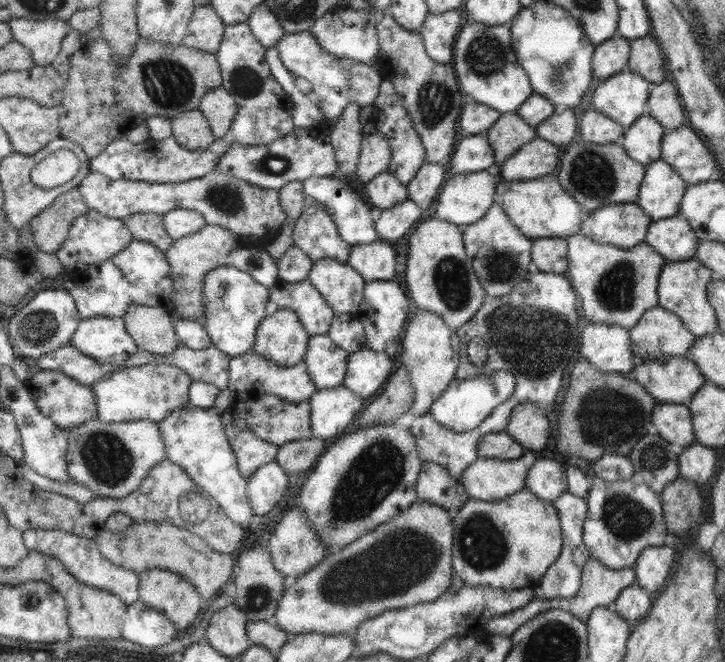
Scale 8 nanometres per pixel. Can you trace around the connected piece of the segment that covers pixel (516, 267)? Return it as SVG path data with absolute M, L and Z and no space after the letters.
M498 200L481 220L463 226L461 229L469 263L474 268L487 295L500 297L510 294L510 291L533 268L531 262L532 240L522 234L508 219Z

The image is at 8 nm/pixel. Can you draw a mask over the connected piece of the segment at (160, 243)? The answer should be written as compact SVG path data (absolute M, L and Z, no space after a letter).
M138 213L122 220L132 239L148 242L161 251L168 250L173 239L166 233L163 216L155 213Z

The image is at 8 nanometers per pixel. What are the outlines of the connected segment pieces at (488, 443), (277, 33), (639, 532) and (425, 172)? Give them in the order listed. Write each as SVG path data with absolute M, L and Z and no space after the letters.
M488 433L481 436L478 443L478 456L498 458L500 460L516 460L524 454L524 448L508 433Z
M266 3L254 7L247 20L252 34L267 49L275 47L284 36L284 29Z
M595 476L583 524L583 541L592 558L614 570L632 568L646 546L664 545L667 532L662 502L648 484L639 484L633 478L604 482Z
M425 161L416 176L406 185L408 199L420 208L428 208L437 199L440 187L448 174L447 165L432 164Z

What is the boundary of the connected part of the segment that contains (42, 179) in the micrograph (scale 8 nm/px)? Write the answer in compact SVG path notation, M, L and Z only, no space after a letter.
M58 149L34 165L30 179L38 187L51 189L70 182L78 168L80 161L74 150Z

